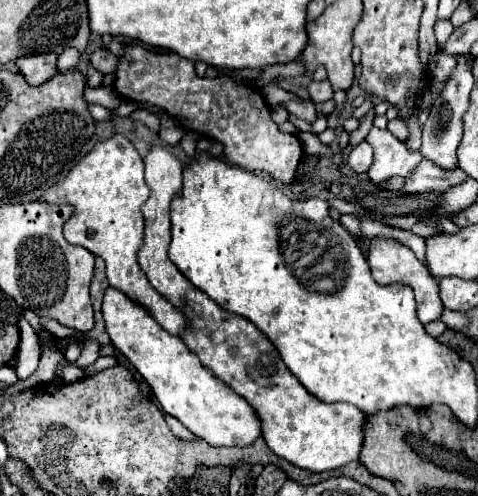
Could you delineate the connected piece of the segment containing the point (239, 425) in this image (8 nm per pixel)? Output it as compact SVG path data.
M107 288L103 298L103 320L113 346L137 368L163 412L175 416L191 434L211 446L249 446L263 436L253 406L225 386L201 360L189 352L185 342L163 330L141 306L133 304L117 288Z

